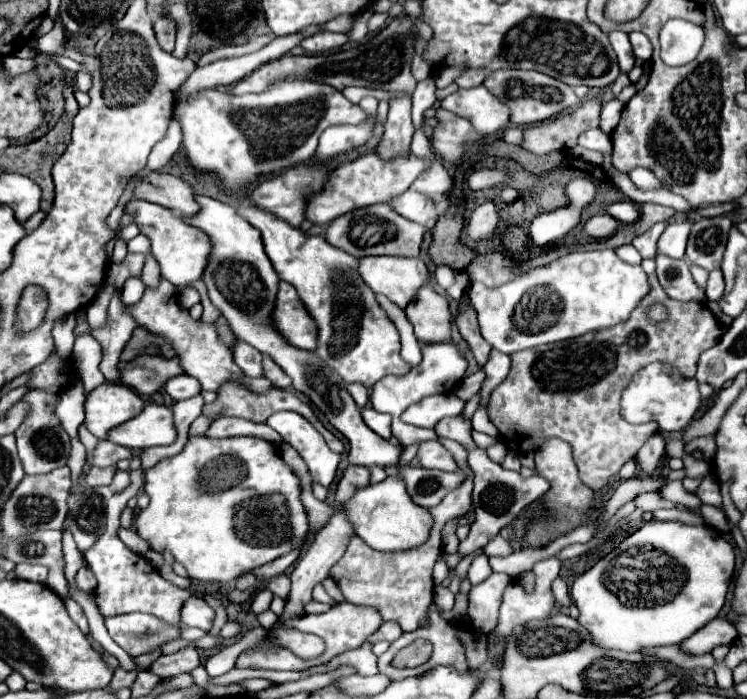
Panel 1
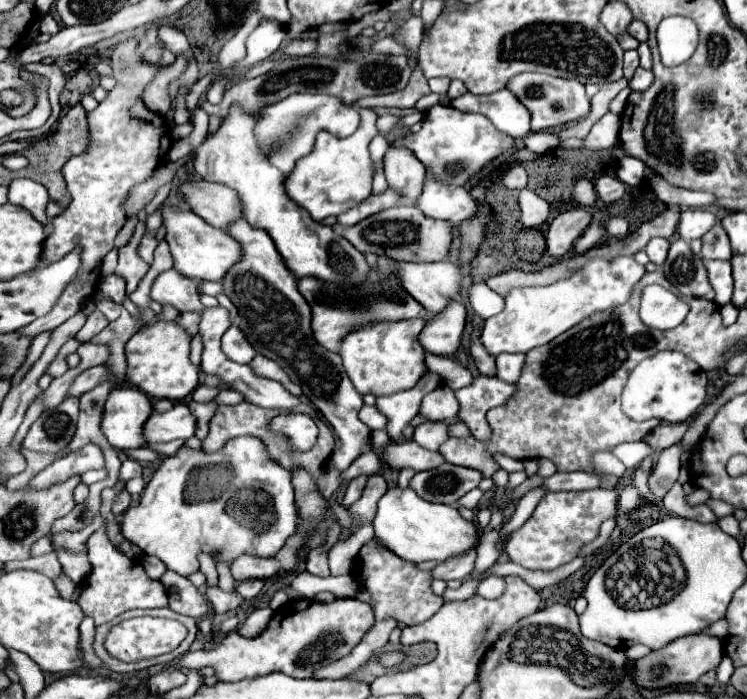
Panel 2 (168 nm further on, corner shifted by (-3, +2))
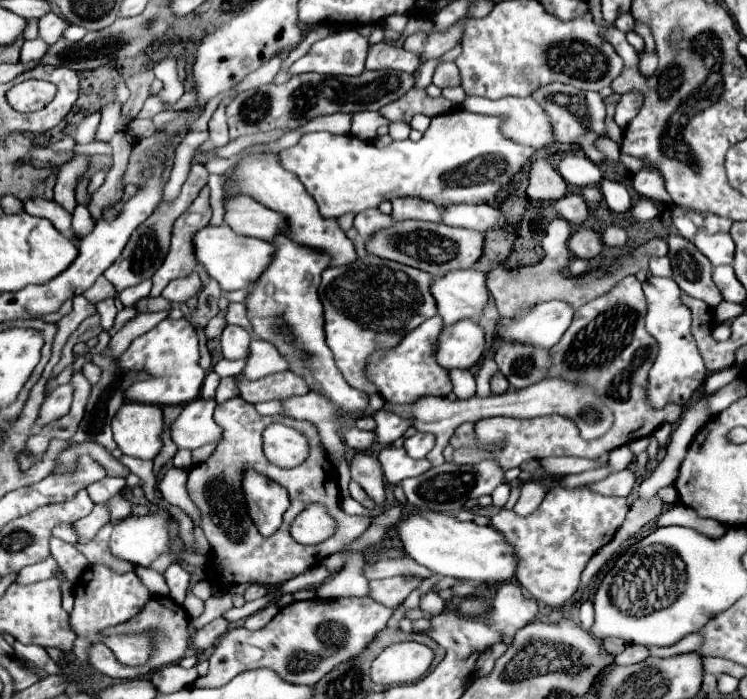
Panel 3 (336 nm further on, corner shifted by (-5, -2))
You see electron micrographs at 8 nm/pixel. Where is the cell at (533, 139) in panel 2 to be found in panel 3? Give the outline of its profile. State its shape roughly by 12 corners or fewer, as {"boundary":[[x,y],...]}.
{"boundary":[[600,137],[596,147],[620,162],[620,147],[608,137]]}

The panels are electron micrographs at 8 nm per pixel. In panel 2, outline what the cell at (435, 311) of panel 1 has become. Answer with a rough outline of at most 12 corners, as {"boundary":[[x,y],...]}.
{"boundary":[[452,301],[428,319],[418,339],[428,353],[450,357],[466,327],[466,307]]}

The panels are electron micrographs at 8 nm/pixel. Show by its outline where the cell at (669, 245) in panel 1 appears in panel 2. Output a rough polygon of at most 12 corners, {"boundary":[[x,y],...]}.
{"boundary":[[708,209],[680,213],[678,235],[684,241],[702,237],[718,217]]}

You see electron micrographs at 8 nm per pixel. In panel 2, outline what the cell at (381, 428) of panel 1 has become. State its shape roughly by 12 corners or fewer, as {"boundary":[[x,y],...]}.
{"boundary":[[370,405],[360,409],[360,419],[370,429],[384,429],[386,417]]}

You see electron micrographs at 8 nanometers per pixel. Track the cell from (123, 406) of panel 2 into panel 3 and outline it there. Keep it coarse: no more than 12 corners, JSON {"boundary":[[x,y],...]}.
{"boundary":[[126,401],[112,417],[124,455],[154,459],[162,409]]}

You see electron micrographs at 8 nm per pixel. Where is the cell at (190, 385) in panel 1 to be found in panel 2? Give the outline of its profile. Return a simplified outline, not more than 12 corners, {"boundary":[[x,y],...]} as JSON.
{"boundary":[[174,321],[126,343],[130,385],[184,401],[198,387],[192,337]]}

